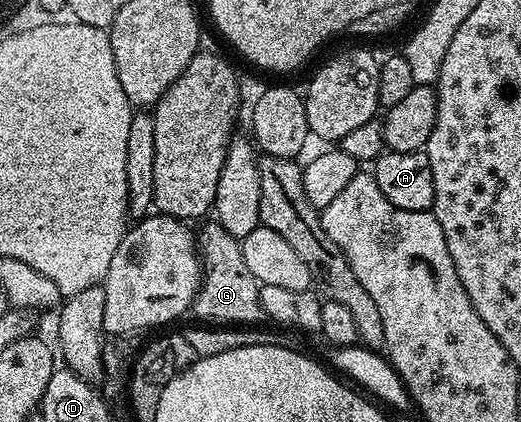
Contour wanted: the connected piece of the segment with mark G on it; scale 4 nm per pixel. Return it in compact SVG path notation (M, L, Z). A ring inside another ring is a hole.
M215 220L204 223L201 234L196 235L199 253L203 259L203 277L197 287L197 295L191 307L205 324L257 324L265 318L261 307L261 286L251 276L247 263L243 260L240 241L231 236Z

